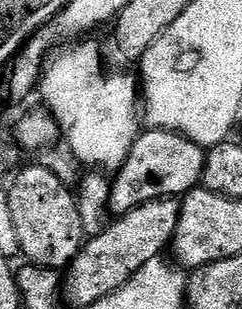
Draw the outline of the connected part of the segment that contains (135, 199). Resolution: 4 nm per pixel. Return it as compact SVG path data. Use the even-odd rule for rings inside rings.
M153 127L139 132L132 143L125 163L113 174L110 183L108 209L114 217L122 217L132 207L161 197L181 198L191 189L199 188L206 162L206 149L188 139L183 133Z

